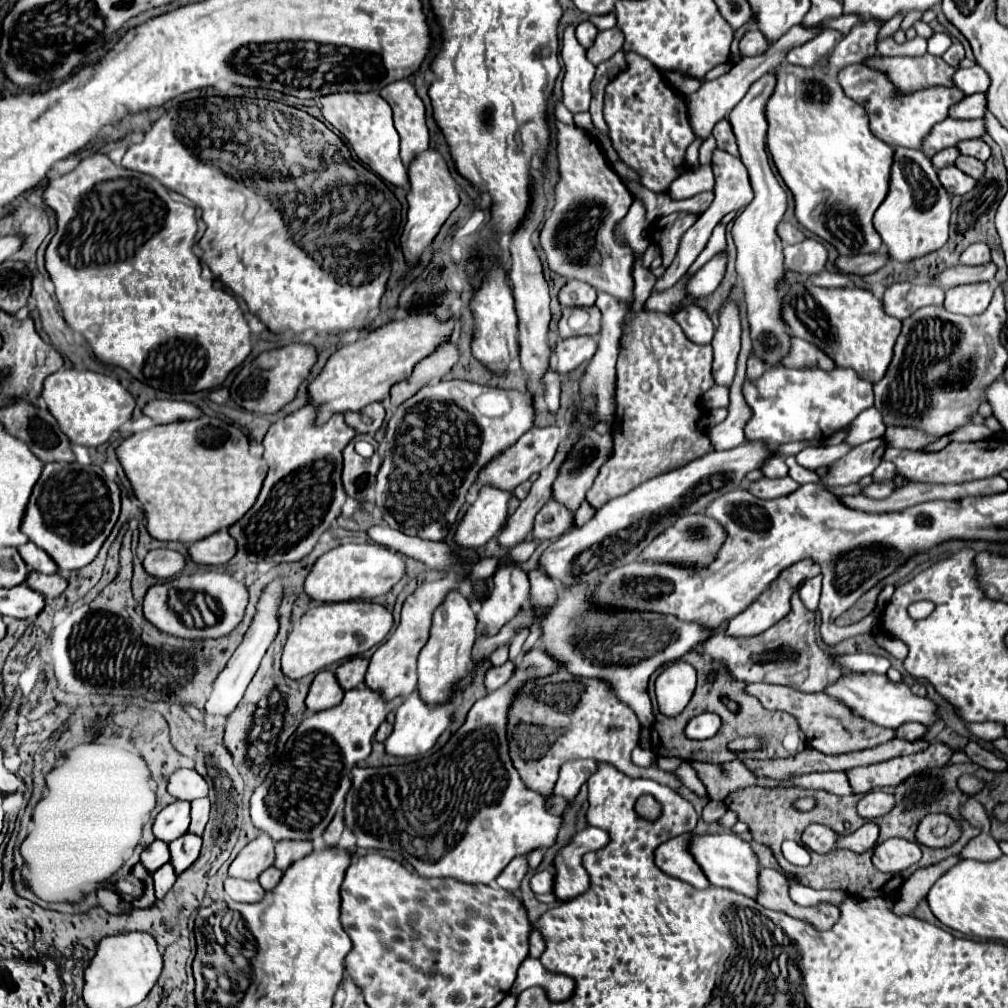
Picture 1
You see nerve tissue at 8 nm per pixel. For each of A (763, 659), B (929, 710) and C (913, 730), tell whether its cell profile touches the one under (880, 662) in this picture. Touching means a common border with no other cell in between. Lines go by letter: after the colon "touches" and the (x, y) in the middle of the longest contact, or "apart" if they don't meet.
A: touches (838, 664)
B: touches (864, 671)
C: apart

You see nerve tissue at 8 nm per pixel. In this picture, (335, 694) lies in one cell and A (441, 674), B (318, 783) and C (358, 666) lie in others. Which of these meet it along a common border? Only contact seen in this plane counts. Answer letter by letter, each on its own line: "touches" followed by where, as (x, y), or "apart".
A: apart
B: touches (331, 707)
C: touches (338, 682)

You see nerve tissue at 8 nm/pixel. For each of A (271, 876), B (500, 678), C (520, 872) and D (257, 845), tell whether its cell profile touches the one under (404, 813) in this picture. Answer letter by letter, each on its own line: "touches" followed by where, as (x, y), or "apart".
A: apart
B: touches (507, 681)
C: touches (506, 866)
D: apart

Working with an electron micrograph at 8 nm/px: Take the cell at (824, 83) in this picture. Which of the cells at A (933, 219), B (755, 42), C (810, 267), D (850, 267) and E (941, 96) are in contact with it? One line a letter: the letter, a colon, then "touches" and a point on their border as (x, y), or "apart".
A: touches (882, 202)
B: apart
C: touches (817, 238)
D: touches (861, 254)
E: touches (865, 112)

